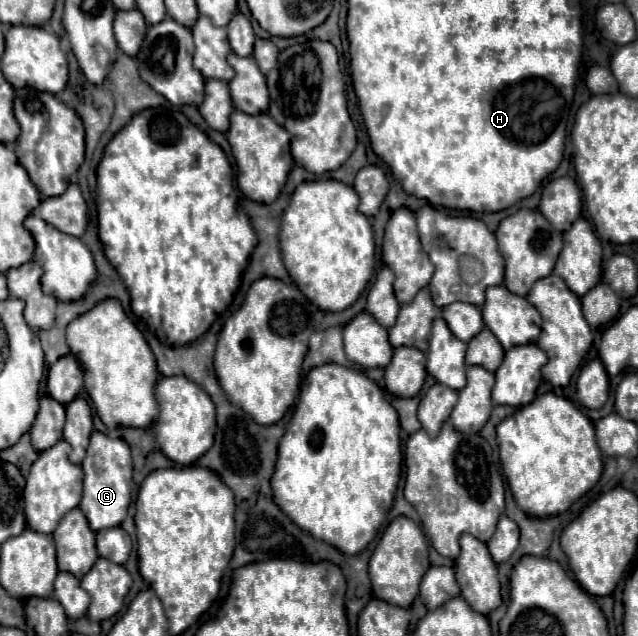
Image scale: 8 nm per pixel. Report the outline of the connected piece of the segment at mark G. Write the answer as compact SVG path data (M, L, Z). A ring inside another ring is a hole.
M93 432L91 442L87 448L87 456L81 462L81 468L85 472L83 480L83 500L79 508L83 510L85 518L89 520L91 530L103 530L113 528L123 522L127 516L127 506L131 502L131 450L129 444L123 438L109 438L103 432Z

